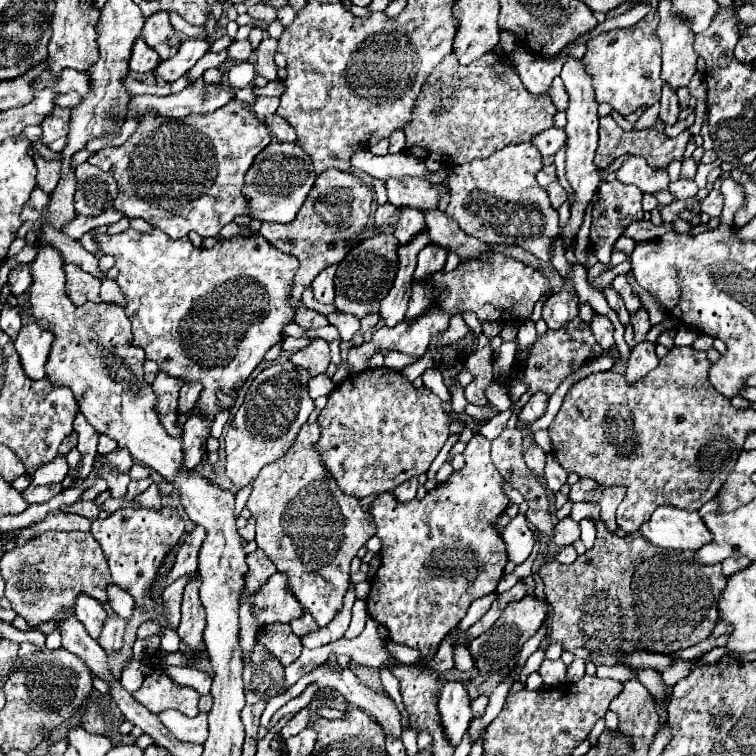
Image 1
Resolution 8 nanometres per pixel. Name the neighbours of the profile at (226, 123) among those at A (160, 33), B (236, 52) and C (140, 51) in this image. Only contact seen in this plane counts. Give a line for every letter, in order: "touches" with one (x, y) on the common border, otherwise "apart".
A: apart
B: apart
C: apart

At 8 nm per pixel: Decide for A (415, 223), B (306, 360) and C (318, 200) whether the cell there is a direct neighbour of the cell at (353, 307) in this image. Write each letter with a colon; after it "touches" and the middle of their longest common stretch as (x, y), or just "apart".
A: touches (396, 239)
B: apart
C: touches (344, 256)

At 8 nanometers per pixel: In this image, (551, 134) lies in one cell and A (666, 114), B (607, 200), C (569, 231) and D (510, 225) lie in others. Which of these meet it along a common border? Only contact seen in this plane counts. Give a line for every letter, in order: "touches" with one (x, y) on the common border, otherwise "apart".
A: apart
B: apart
C: touches (566, 137)
D: touches (536, 148)

